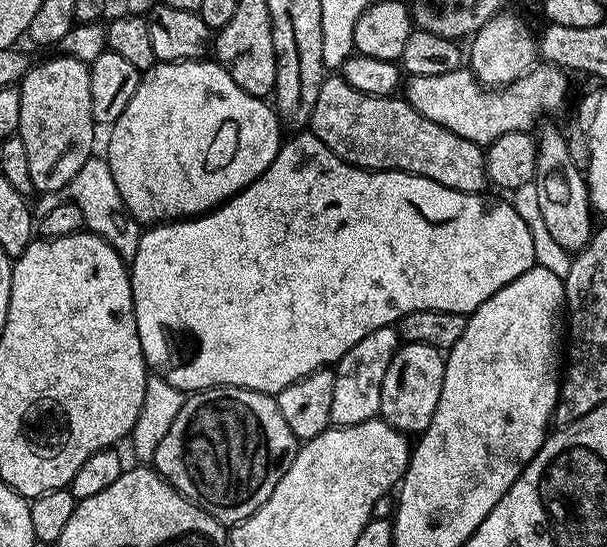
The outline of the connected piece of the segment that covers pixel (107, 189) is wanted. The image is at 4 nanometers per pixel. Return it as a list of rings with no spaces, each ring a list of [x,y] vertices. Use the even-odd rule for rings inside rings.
[[[104,155],[89,156],[87,162],[83,162],[79,174],[75,174],[75,178],[67,186],[63,186],[63,189],[40,193],[30,205],[34,223],[41,221],[53,208],[69,201],[77,204],[79,210],[83,210],[83,222],[88,231],[103,238],[103,242],[114,248],[122,260],[132,261],[135,250],[139,250],[143,226],[134,218],[131,210],[127,210],[127,202],[123,202],[123,194],[119,194],[119,186],[115,186],[115,174],[111,174],[111,166]]]

